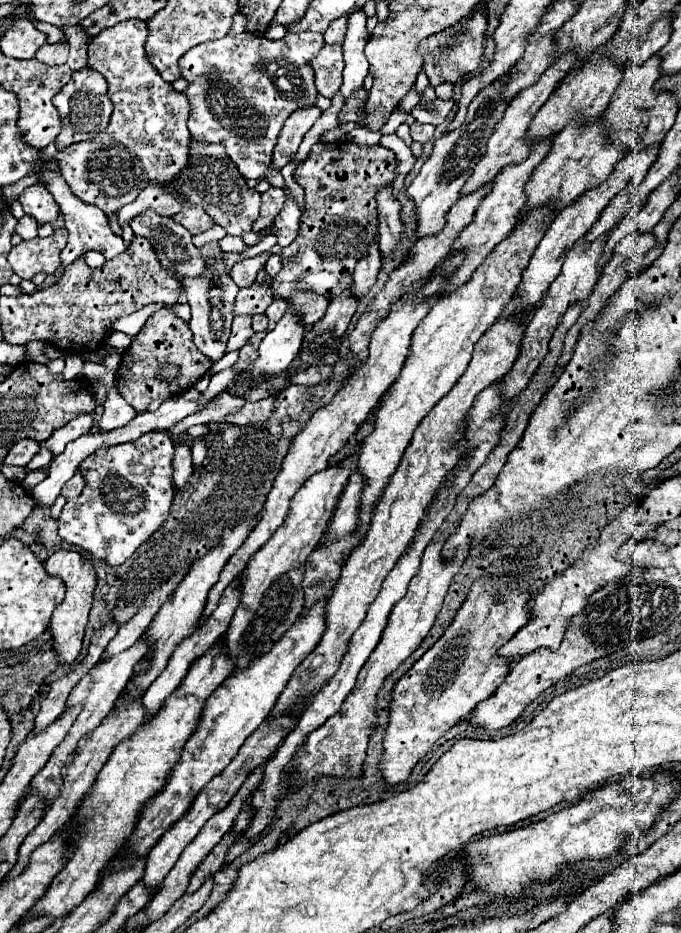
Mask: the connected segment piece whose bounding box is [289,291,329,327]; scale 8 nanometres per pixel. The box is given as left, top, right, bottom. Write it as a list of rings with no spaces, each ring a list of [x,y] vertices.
[[[299,291],[297,297],[289,299],[289,305],[299,307],[301,315],[303,315],[303,323],[307,327],[323,317],[323,311],[327,309],[327,303],[329,301],[323,295],[315,295],[315,293],[309,293],[309,291],[303,291],[303,293]]]

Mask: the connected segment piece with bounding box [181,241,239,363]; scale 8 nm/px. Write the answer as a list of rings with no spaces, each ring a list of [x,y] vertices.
[[[209,241],[203,247],[199,247],[203,259],[205,259],[205,271],[199,277],[183,277],[183,289],[187,293],[189,305],[191,305],[191,331],[193,331],[193,341],[197,349],[211,357],[213,363],[217,363],[225,355],[227,339],[231,333],[231,319],[233,319],[233,307],[235,307],[235,297],[239,293],[239,287],[231,279],[231,273],[227,267],[221,263],[221,247],[219,241]]]

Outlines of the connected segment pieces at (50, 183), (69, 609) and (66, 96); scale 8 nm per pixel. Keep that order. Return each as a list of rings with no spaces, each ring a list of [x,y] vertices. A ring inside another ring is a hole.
[[[43,167],[43,185],[49,189],[49,193],[53,195],[55,203],[59,205],[59,211],[61,211],[61,215],[63,215],[63,219],[65,219],[65,227],[67,227],[67,231],[69,231],[69,243],[67,243],[67,247],[61,251],[61,267],[67,267],[67,265],[75,263],[85,251],[91,251],[91,249],[101,251],[101,253],[105,255],[105,259],[113,259],[113,257],[121,255],[121,253],[127,249],[125,241],[123,241],[121,237],[113,235],[113,231],[111,231],[109,223],[107,223],[105,213],[103,213],[99,207],[87,205],[87,203],[83,203],[81,199],[77,199],[77,197],[71,193],[71,189],[67,187],[65,179],[61,177],[61,173],[59,173],[57,169]]]
[[[65,549],[55,551],[45,561],[45,569],[49,575],[61,577],[67,585],[67,593],[65,593],[63,603],[57,605],[53,611],[51,633],[53,633],[53,647],[57,649],[59,661],[73,663],[81,653],[81,643],[83,643],[83,635],[85,635],[85,627],[87,627],[87,617],[91,611],[91,601],[93,601],[93,591],[97,585],[97,573],[85,555],[81,555],[77,551],[65,551]]]
[[[91,67],[73,71],[71,81],[53,97],[53,105],[61,115],[61,135],[55,141],[59,151],[77,141],[93,139],[99,131],[103,131],[109,125],[109,117],[113,113],[113,103],[107,95],[107,81],[99,71]]]

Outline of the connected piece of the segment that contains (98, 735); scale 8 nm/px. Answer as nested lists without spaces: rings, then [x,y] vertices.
[[[119,697],[119,699],[115,701],[111,713],[101,721],[101,725],[99,725],[95,731],[91,731],[91,733],[87,733],[87,735],[83,735],[83,737],[79,739],[77,749],[75,749],[75,753],[71,755],[69,765],[63,767],[63,771],[61,771],[63,787],[61,787],[59,797],[49,805],[49,809],[45,811],[43,821],[41,821],[41,823],[33,829],[33,833],[27,835],[27,839],[23,841],[23,845],[21,845],[21,849],[19,849],[19,861],[17,861],[17,865],[11,869],[11,873],[9,873],[5,879],[19,875],[19,873],[23,871],[23,865],[27,865],[27,859],[29,859],[29,855],[33,853],[33,849],[37,849],[41,843],[45,843],[47,839],[51,839],[51,837],[55,835],[55,831],[59,831],[59,827],[63,827],[63,825],[69,821],[69,817],[77,811],[79,803],[83,801],[83,797],[87,795],[87,791],[89,791],[91,785],[95,783],[95,779],[97,779],[97,775],[99,775],[103,763],[107,763],[107,759],[109,759],[111,751],[115,749],[115,745],[119,745],[123,739],[127,739],[143,721],[145,721],[145,707],[143,707],[141,697],[131,697],[131,699]]]

